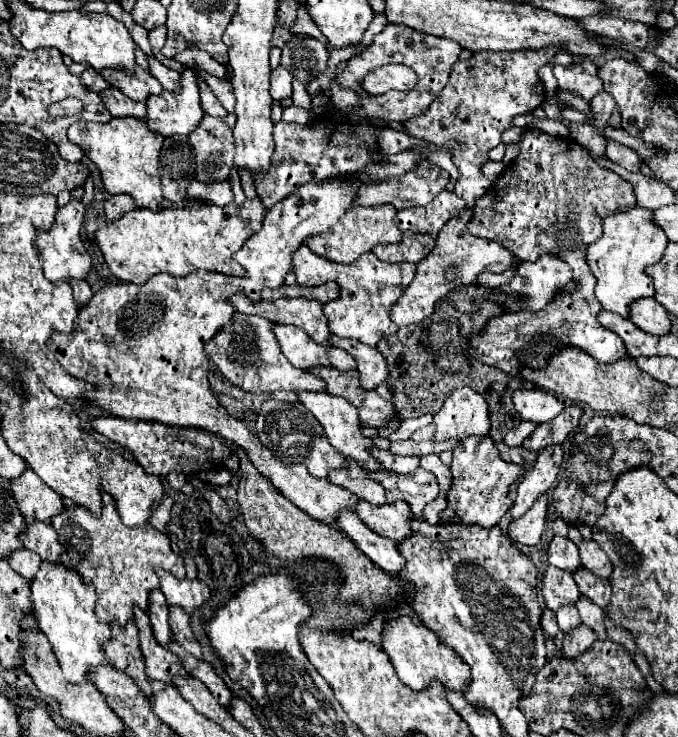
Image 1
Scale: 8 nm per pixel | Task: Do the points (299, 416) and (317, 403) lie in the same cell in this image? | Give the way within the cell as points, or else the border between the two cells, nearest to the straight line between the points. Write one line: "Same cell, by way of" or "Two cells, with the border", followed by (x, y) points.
Two cells, with the border (300, 401), (314, 415), (314, 418), (320, 422), (324, 434), (328, 438), (328, 442), (334, 447), (334, 450), (347, 459)

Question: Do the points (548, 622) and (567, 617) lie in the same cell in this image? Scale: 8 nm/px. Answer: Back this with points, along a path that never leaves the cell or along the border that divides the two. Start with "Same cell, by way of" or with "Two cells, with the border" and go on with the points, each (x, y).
Two cells, with the border (555, 611), (560, 631)

